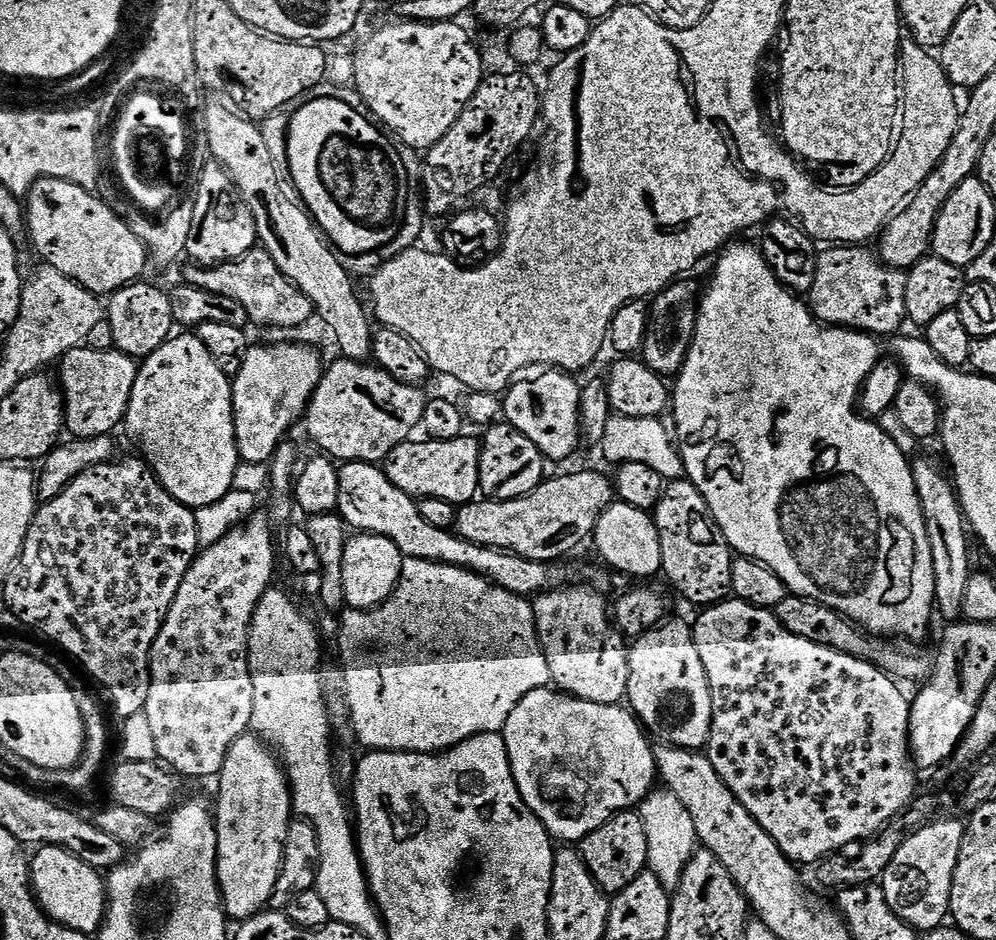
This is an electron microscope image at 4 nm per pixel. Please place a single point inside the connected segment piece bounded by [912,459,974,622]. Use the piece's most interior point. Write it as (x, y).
(946, 524)

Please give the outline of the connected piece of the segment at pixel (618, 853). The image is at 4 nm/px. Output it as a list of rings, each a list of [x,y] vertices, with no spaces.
[[[639,811],[619,812],[598,830],[579,841],[578,851],[592,880],[605,894],[615,894],[626,890],[630,882],[634,882],[648,868],[648,839],[644,829],[644,819]]]

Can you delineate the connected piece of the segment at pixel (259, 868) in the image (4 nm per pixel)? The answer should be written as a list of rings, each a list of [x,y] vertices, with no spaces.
[[[255,734],[239,736],[232,743],[218,783],[220,797],[216,808],[214,804],[216,881],[225,917],[243,922],[269,907],[280,873],[284,839],[294,819],[292,794],[281,761]]]

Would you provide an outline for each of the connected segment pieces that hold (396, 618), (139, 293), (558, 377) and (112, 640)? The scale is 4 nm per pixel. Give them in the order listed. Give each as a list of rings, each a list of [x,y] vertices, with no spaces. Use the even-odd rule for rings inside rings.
[[[405,559],[400,580],[392,594],[379,608],[354,608],[343,613],[338,624],[338,645],[344,655],[344,684],[348,687],[348,704],[352,707],[352,724],[360,740],[368,750],[382,752],[443,752],[463,740],[483,732],[503,733],[510,710],[530,694],[530,690],[547,688],[552,684],[550,666],[546,666],[540,639],[536,637],[536,623],[532,617],[532,605],[525,597],[515,596],[510,590],[501,588],[479,572],[458,564],[440,564],[437,560]]]
[[[133,282],[119,288],[111,293],[106,304],[106,319],[110,322],[110,330],[114,330],[115,351],[131,356],[137,362],[154,354],[154,350],[163,346],[174,332],[169,293],[152,284],[142,283]]]
[[[544,370],[533,380],[517,379],[503,393],[503,419],[514,425],[545,458],[545,461],[564,460],[582,443],[580,389],[575,375],[563,370]]]
[[[113,458],[107,463],[91,464],[89,468],[78,473],[53,496],[56,497],[53,500],[46,501],[45,504],[43,501],[37,507],[36,513],[32,515],[28,533],[24,538],[24,545],[20,550],[18,563],[14,570],[9,571],[8,575],[3,577],[2,580],[4,600],[8,603],[9,610],[26,627],[41,632],[45,636],[45,638],[43,637],[45,641],[53,640],[61,648],[61,650],[59,649],[61,653],[69,652],[112,695],[112,704],[116,707],[116,712],[121,716],[122,721],[131,721],[133,718],[139,717],[146,706],[147,691],[150,690],[151,682],[151,670],[149,668],[151,648],[154,646],[155,639],[158,638],[164,617],[178,594],[178,586],[182,586],[193,560],[196,559],[202,548],[200,527],[196,524],[195,511],[174,499],[162,486],[162,482],[153,474],[147,463],[140,458],[137,458],[137,460]]]

